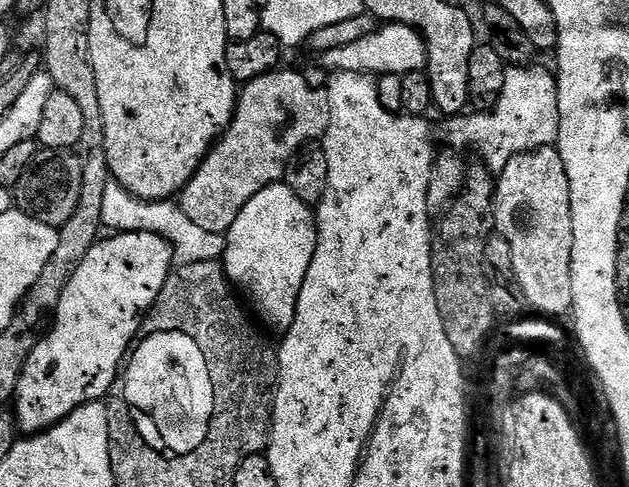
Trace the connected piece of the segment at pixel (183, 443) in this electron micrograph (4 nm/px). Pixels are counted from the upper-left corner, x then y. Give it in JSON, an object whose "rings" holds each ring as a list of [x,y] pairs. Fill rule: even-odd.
{"rings":[[[178,334],[156,336],[152,340],[142,342],[141,346],[142,350],[138,352],[138,356],[129,357],[122,376],[123,395],[126,398],[126,406],[130,406],[130,414],[134,418],[134,430],[138,430],[146,450],[156,454],[166,452],[166,442],[174,450],[192,450],[204,438],[210,408],[212,408],[212,388],[210,388],[202,354],[194,346],[194,342]]]}

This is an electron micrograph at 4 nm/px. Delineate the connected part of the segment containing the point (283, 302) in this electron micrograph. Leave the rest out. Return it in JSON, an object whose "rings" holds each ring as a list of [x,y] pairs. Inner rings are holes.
{"rings":[[[281,182],[254,194],[226,233],[222,263],[228,283],[248,295],[255,319],[277,334],[288,332],[294,322],[298,294],[302,294],[302,282],[306,282],[306,270],[314,258],[317,223],[310,205]]]}

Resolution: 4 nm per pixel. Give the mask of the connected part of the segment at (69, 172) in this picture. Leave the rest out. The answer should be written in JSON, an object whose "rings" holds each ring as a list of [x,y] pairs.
{"rings":[[[40,150],[16,184],[14,204],[30,218],[58,230],[63,224],[70,222],[74,210],[78,210],[80,194],[82,194],[82,166],[78,166],[75,151]]]}

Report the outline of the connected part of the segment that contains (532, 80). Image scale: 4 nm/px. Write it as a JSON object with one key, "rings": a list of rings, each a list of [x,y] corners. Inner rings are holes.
{"rings":[[[537,66],[509,67],[506,86],[490,112],[473,111],[472,116],[461,114],[449,119],[447,142],[453,149],[476,148],[483,167],[499,174],[514,158],[523,152],[539,148],[551,148],[560,138],[560,115],[558,114],[558,90],[556,77],[551,71]]]}

